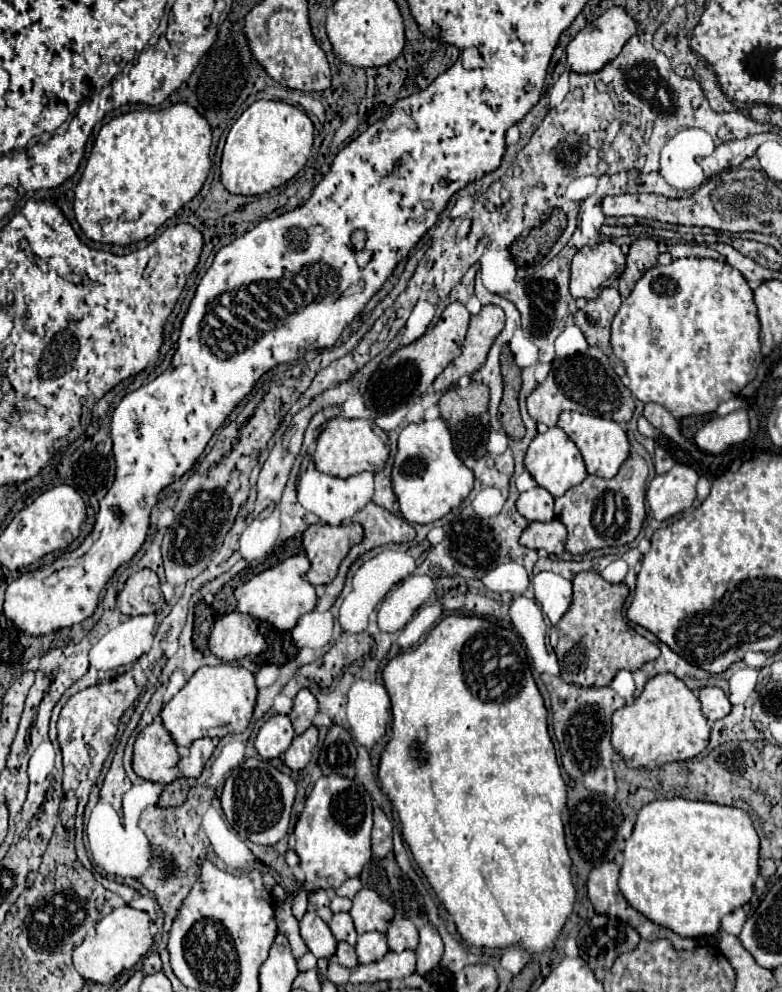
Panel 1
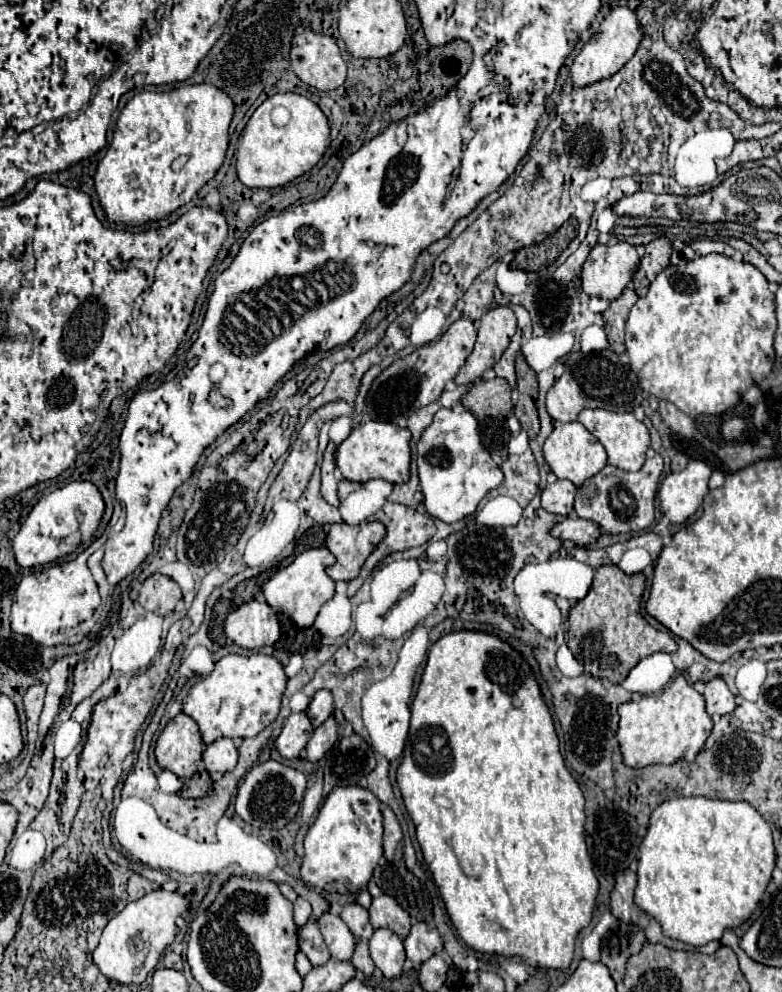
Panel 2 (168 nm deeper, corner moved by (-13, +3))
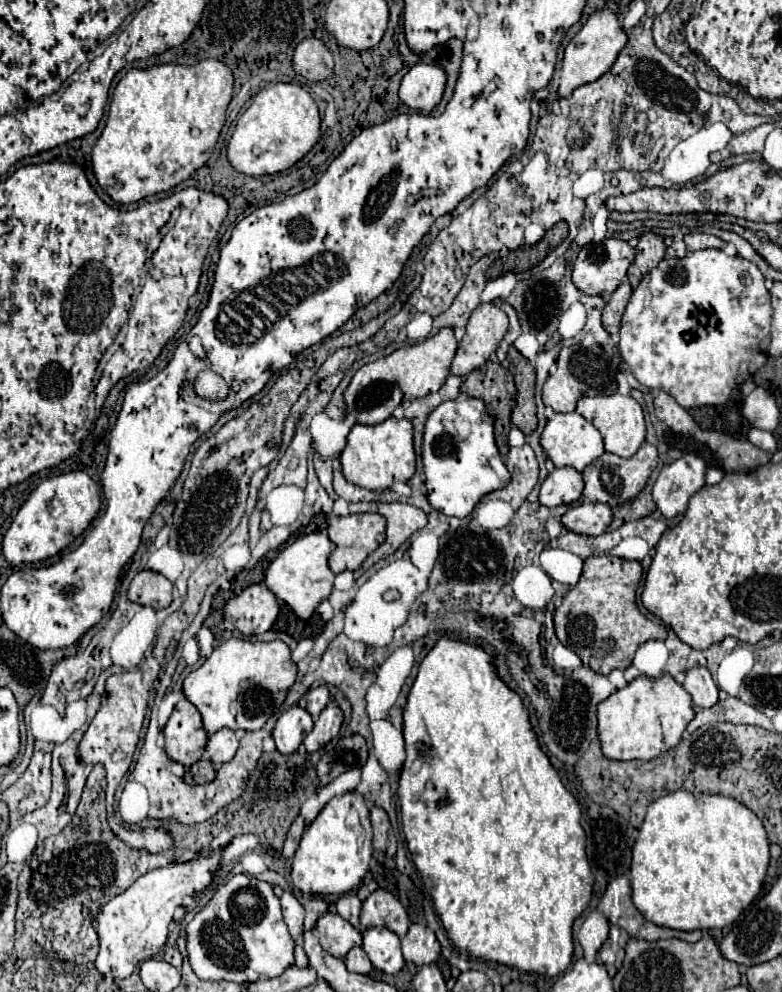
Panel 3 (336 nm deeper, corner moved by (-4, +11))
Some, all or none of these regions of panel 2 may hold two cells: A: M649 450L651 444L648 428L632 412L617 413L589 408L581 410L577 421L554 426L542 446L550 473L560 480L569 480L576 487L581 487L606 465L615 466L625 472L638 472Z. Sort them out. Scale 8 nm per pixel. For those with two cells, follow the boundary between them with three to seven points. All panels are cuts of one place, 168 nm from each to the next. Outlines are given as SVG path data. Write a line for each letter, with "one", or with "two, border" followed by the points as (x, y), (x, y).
A: two, border (577, 421), (601, 444), (605, 450), (606, 462), (608, 464)

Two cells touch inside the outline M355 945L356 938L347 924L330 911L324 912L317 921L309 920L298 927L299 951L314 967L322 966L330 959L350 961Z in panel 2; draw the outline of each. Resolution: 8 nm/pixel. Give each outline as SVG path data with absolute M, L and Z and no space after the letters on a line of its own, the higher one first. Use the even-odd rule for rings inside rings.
M328 911L317 919L317 923L329 949L330 959L350 961L355 951L356 938L342 918Z
M309 920L305 925L298 927L298 946L299 951L307 956L314 967L322 966L330 960L329 949L316 920Z

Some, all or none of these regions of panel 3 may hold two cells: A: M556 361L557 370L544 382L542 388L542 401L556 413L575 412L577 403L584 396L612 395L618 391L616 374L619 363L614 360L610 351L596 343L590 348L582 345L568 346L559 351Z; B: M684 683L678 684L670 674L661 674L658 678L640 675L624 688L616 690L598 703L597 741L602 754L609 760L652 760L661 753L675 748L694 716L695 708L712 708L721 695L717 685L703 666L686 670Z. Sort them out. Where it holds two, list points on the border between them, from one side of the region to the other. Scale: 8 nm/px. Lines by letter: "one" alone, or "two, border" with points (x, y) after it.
A: one
B: two, border (681, 684), (689, 694), (694, 708)

